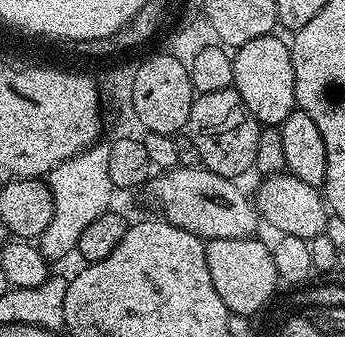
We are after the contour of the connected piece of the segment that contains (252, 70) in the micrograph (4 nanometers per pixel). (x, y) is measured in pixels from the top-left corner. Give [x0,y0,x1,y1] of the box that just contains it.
[233,33,297,127]

